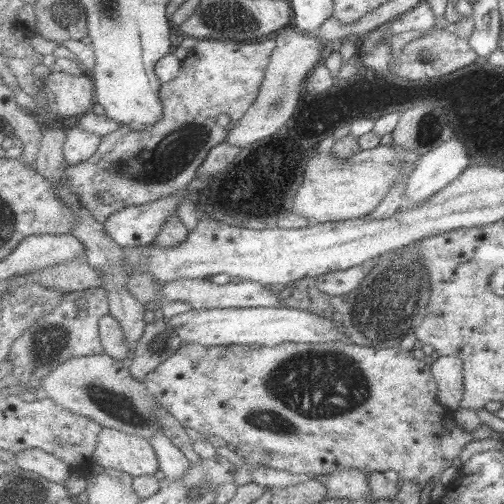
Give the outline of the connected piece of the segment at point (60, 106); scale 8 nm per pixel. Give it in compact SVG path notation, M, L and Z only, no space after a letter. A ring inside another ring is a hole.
M56 69L45 79L49 91L55 94L59 120L76 116L83 117L96 103L96 86L90 73L67 75Z

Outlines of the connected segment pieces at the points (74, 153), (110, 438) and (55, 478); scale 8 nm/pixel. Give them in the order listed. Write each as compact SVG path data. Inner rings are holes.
M79 126L67 131L64 147L65 158L70 164L87 162L101 147L102 138L97 134L89 133Z
M104 428L98 438L94 462L104 470L139 476L157 475L160 459L151 441L122 430Z
M29 448L16 455L16 466L41 476L43 480L65 485L73 474L73 469L64 460L40 448Z

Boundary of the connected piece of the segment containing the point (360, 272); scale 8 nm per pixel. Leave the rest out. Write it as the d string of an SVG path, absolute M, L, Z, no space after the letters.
M378 258L371 259L347 270L329 271L316 278L317 286L321 286L319 290L323 290L327 294L349 294L363 282L363 278L373 270L377 261Z

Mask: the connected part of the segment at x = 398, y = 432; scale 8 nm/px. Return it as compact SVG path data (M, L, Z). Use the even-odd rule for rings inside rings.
M331 341L328 343L296 343L283 342L277 346L203 346L201 344L184 345L171 358L160 364L154 371L147 375L144 383L148 389L158 398L158 402L165 407L183 426L198 431L203 435L215 435L224 439L229 447L237 446L237 455L249 468L243 467L236 475L237 486L253 483L252 472L261 467L271 468L275 471L290 472L290 474L315 474L331 475L339 469L358 469L365 473L396 471L405 482L417 482L421 490L427 482L441 483L441 478L449 466L453 466L454 460L463 452L463 448L473 442L471 431L457 425L453 417L453 410L443 406L438 401L440 386L432 371L432 364L423 360L417 360L412 350L403 350L399 344L391 347L376 349L370 346L361 346L351 342Z

